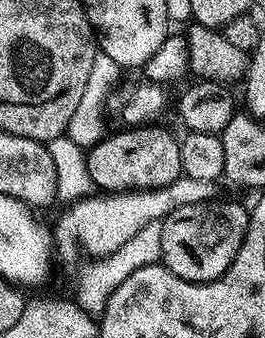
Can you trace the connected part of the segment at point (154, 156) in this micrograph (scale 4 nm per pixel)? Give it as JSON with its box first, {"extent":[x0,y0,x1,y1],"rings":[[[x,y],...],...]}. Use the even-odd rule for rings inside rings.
{"extent":[86,125,183,193],"rings":[[[146,125],[134,126],[138,127],[132,128],[131,131],[118,131],[115,133],[115,135],[107,134],[105,137],[103,137],[103,139],[100,140],[99,143],[95,143],[93,147],[86,151],[86,164],[88,165],[88,173],[92,177],[94,187],[97,188],[99,192],[121,193],[123,191],[155,191],[164,185],[172,185],[172,181],[176,181],[183,175],[182,166],[180,165],[180,142],[176,138],[176,135],[174,139],[173,133],[170,131],[165,131],[165,129],[162,127],[142,127]]]}

